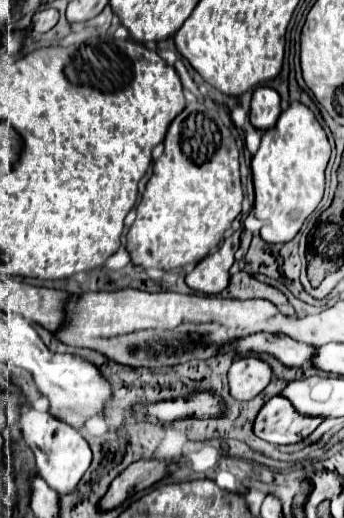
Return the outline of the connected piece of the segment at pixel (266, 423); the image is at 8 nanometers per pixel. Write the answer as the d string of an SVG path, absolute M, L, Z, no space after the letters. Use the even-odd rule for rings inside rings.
M272 397L258 413L254 433L274 445L292 445L306 439L324 417L300 415L286 397Z

